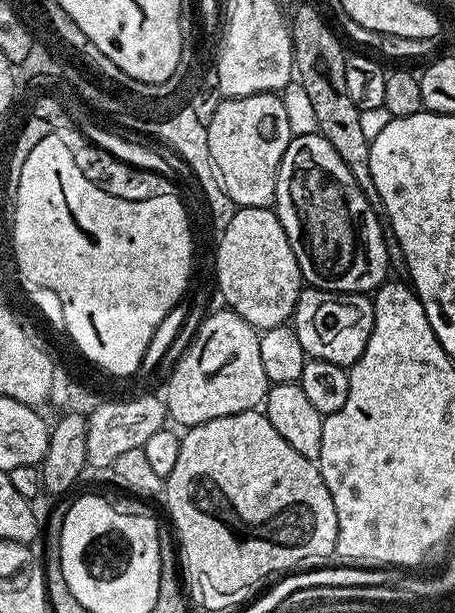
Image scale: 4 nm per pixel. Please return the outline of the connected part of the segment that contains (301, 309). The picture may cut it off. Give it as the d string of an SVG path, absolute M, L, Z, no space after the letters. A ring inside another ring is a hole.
M303 287L294 307L292 326L300 346L311 360L323 360L349 369L364 354L374 325L374 301L365 292L333 292L323 288Z

